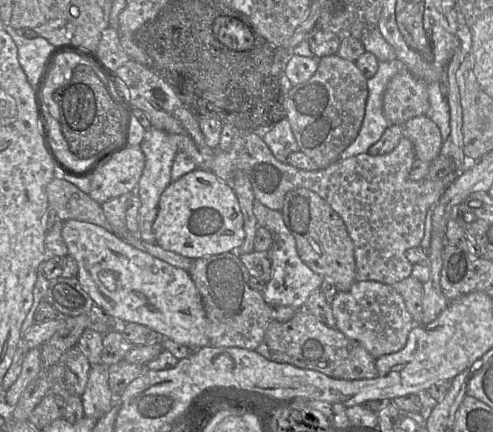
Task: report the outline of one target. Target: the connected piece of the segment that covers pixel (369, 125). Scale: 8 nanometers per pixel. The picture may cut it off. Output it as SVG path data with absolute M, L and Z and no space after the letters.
M394 58L390 61L378 62L376 73L371 78L367 79L368 97L366 100L365 114L362 125L355 140L340 154L341 159L352 157L361 153L367 153L369 147L377 142L385 129L391 125L383 114L383 94L388 82L402 69L405 69L404 65L398 58Z

